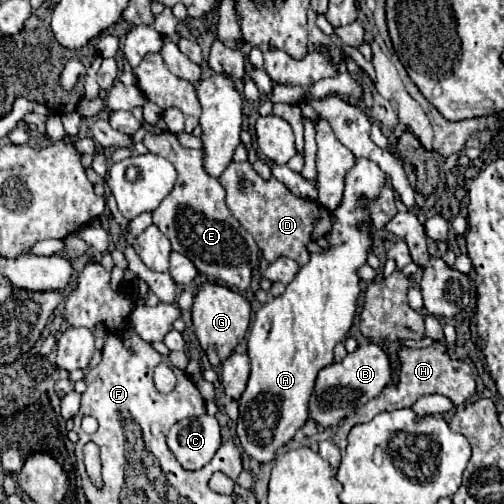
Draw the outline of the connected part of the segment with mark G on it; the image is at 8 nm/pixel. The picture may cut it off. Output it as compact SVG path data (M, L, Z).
M206 283L194 297L192 325L212 367L220 367L232 355L232 351L244 339L248 323L250 323L250 303L240 293L234 293L224 285Z

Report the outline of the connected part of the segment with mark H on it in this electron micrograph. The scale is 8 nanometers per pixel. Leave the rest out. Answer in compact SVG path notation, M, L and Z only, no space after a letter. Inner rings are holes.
M434 343L432 347L426 347L426 349L410 349L410 347L404 347L402 353L400 353L400 361L402 361L402 367L400 367L400 381L396 385L390 385L382 391L382 395L378 395L376 399L372 399L368 405L360 407L354 415L346 417L336 435L334 435L334 443L340 447L340 449L346 449L346 439L348 439L348 433L354 425L360 425L360 423L368 423L372 417L376 417L378 413L384 413L384 411L394 411L394 409L404 409L404 407L412 407L414 401L422 395L430 395L430 393L438 393L438 395L444 395L448 397L454 407L460 407L464 405L472 395L474 395L474 389L476 389L476 383L474 383L474 373L472 369L458 361L458 359L452 359L448 357L446 349L440 345L440 343Z

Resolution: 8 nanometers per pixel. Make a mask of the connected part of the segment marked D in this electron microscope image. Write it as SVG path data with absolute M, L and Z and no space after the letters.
M248 161L232 163L220 175L226 189L226 203L240 225L256 239L266 261L276 261L278 257L290 257L298 265L308 263L306 245L330 231L330 211L316 201L294 197L282 183L274 177L264 181Z

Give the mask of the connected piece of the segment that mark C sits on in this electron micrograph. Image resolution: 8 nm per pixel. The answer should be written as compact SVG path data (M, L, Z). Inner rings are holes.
M206 413L190 417L172 425L166 441L184 469L202 469L220 447L220 425Z

